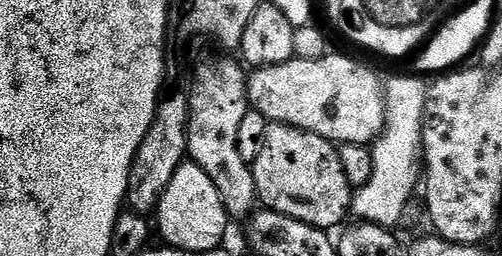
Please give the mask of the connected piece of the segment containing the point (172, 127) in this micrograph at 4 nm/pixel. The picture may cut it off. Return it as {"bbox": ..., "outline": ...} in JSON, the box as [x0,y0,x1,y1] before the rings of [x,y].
{"bbox":[126,92,189,215],"outline":[[[182,92],[165,94],[158,102],[153,123],[139,140],[137,153],[131,158],[126,199],[135,214],[148,215],[157,208],[159,198],[175,175],[175,169],[186,157],[186,123],[189,119],[189,98]]]}

